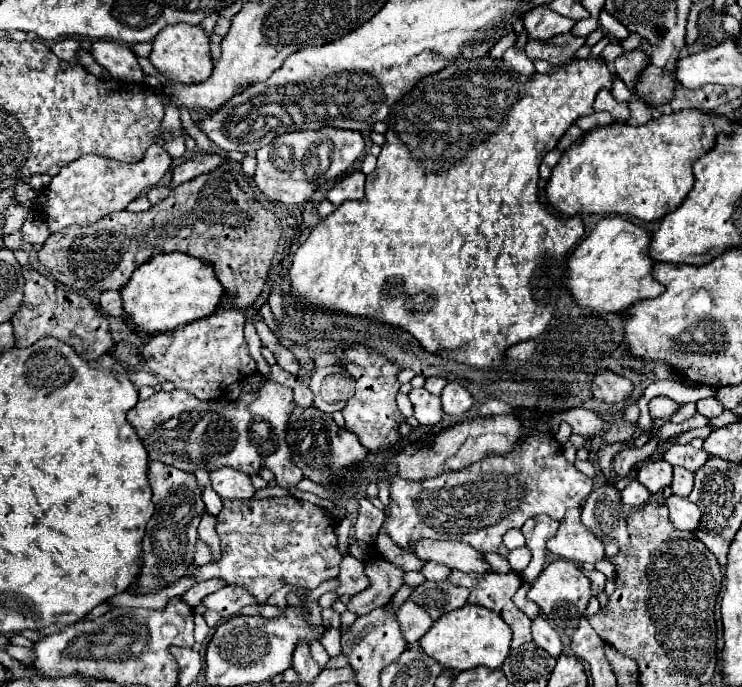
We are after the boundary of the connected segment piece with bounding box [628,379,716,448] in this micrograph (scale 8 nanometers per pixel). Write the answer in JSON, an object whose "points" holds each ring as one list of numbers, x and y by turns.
{"points":[[666,379,660,383,652,383,644,389,644,395,638,399,638,407,640,407,640,419,638,419,638,431,630,439,629,448,634,447,634,441,644,433,644,429,650,429,652,425,652,417,648,415,648,401,656,395,666,395,672,397,676,403,688,403,688,401,698,401,706,397,714,397,716,389,714,387,706,387,706,385,698,385,695,387,686,387,682,385,678,379,674,383,674,379]]}

